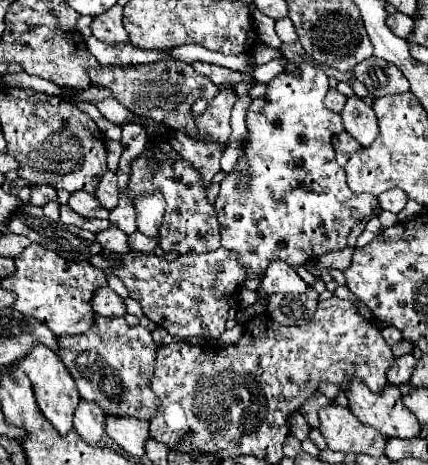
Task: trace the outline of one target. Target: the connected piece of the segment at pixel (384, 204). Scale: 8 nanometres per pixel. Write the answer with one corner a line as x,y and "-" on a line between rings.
389,190
389,192
381,194
377,200
383,210
389,210
393,214
399,214
407,202
407,198
405,198
405,194
401,194
401,190

